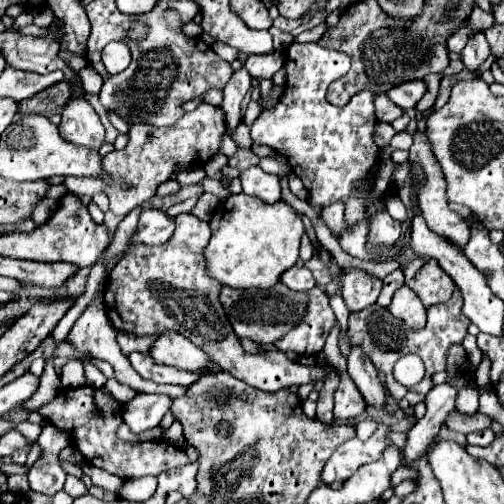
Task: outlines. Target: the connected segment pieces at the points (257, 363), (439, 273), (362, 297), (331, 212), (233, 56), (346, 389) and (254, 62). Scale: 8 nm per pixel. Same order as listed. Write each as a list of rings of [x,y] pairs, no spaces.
[[[186,212],[176,216],[176,234],[172,236],[172,240],[160,246],[128,246],[124,256],[110,270],[104,290],[104,304],[110,320],[128,322],[128,332],[138,336],[180,329],[186,338],[190,338],[196,346],[210,354],[212,362],[216,362],[220,370],[230,372],[234,378],[264,392],[276,392],[310,382],[322,384],[330,372],[340,378],[340,370],[336,366],[302,366],[294,360],[288,360],[280,350],[270,350],[264,356],[254,356],[240,346],[240,340],[236,338],[218,300],[222,284],[206,272],[204,246],[208,244],[208,238],[208,222],[202,222]]]
[[[428,260],[416,272],[416,276],[410,280],[408,286],[420,296],[420,300],[426,308],[446,302],[456,288],[452,278],[448,278],[448,274],[444,274],[444,270],[440,270],[436,260]]]
[[[344,270],[342,276],[342,298],[350,312],[358,312],[376,302],[382,290],[382,280],[362,272],[362,270]]]
[[[336,202],[336,204],[324,206],[318,216],[326,222],[326,226],[330,228],[330,232],[332,232],[332,236],[336,240],[340,240],[342,234],[348,230],[348,224],[344,220],[344,202]]]
[[[215,42],[212,46],[212,49],[224,60],[231,63],[234,60],[237,60],[238,50],[224,44],[223,42]]]
[[[344,372],[340,386],[334,394],[334,418],[336,420],[352,420],[352,418],[360,418],[366,412],[366,402],[360,394],[360,390],[356,390],[356,384],[352,382],[352,378]]]
[[[274,50],[265,55],[249,55],[244,66],[252,77],[268,78],[272,81],[273,75],[283,66],[284,61],[285,54]]]

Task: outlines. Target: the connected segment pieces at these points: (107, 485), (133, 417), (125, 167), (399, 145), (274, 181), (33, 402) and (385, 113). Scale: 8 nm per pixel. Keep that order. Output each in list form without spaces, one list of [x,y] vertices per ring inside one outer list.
[[[84,464],[82,470],[84,470],[86,476],[90,476],[94,486],[100,486],[100,488],[112,492],[116,498],[122,498],[122,496],[118,496],[118,490],[122,488],[122,484],[126,484],[122,478],[118,478],[118,476],[106,472],[106,470],[100,470],[100,468],[92,466],[92,464]]]
[[[136,394],[134,400],[124,404],[124,422],[132,432],[144,432],[160,424],[162,416],[170,410],[172,398],[166,394]]]
[[[202,102],[194,112],[188,112],[184,118],[180,118],[176,126],[156,128],[144,122],[130,124],[130,130],[128,130],[130,140],[126,148],[110,152],[102,158],[102,170],[110,178],[110,186],[102,186],[100,176],[92,176],[92,178],[70,176],[66,178],[64,184],[76,196],[82,196],[82,194],[94,196],[98,192],[104,192],[110,200],[110,212],[124,216],[136,206],[150,200],[156,188],[162,182],[170,180],[174,172],[204,166],[220,150],[224,134],[226,134],[226,120],[224,120],[222,108],[210,106],[206,102]]]
[[[406,132],[397,133],[391,140],[388,146],[386,146],[380,155],[381,161],[390,159],[391,154],[397,150],[409,150],[413,143],[413,136]]]
[[[260,166],[248,168],[240,174],[244,194],[256,196],[268,204],[273,204],[281,199],[281,186],[278,176],[266,174]]]
[[[48,358],[48,360],[46,360],[44,374],[40,376],[40,378],[42,378],[42,380],[40,380],[40,390],[36,390],[36,394],[34,394],[28,402],[22,404],[22,410],[24,410],[24,412],[34,412],[34,410],[38,410],[40,406],[52,402],[52,400],[60,394],[62,386],[60,386],[60,378],[58,378],[56,372],[54,372],[52,360],[54,360],[54,358]]]
[[[386,94],[374,96],[374,110],[376,110],[376,118],[380,122],[394,122],[396,118],[400,118],[404,114],[400,110],[400,106],[396,106]]]

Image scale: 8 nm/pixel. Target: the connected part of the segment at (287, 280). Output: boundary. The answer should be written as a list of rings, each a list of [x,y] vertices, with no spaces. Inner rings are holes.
[[[290,268],[280,276],[280,282],[286,284],[290,290],[312,290],[316,286],[312,272],[308,268]]]

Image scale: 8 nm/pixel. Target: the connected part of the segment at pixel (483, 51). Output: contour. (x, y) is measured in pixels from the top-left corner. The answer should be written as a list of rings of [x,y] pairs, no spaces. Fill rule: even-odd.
[[[478,32],[478,34],[470,36],[466,48],[462,50],[462,62],[464,62],[464,66],[474,72],[488,56],[490,56],[490,44],[488,44],[484,32]]]

